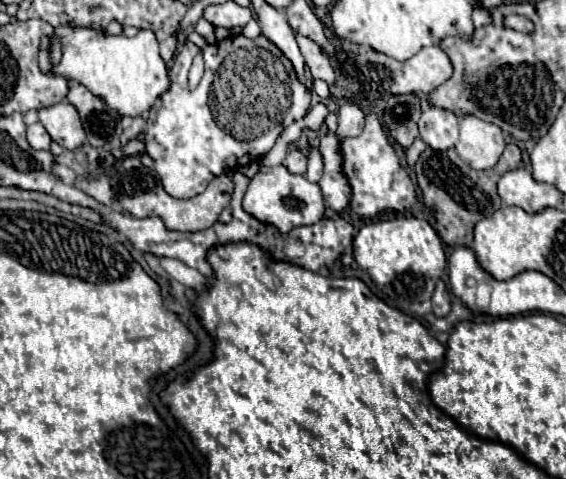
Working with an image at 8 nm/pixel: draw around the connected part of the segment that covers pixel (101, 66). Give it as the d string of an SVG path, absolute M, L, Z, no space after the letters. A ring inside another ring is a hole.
M62 24L54 28L60 38L62 58L52 62L52 74L86 86L92 94L104 100L120 116L144 116L152 102L168 90L168 70L160 58L158 40L152 30L140 30L138 36L112 36L90 26Z

